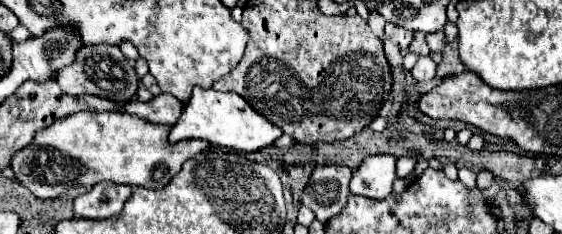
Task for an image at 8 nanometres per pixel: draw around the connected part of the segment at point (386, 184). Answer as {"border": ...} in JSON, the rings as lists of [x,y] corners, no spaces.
{"border":[[[370,155],[354,171],[350,179],[350,191],[370,199],[386,199],[392,193],[396,179],[394,155]]]}

